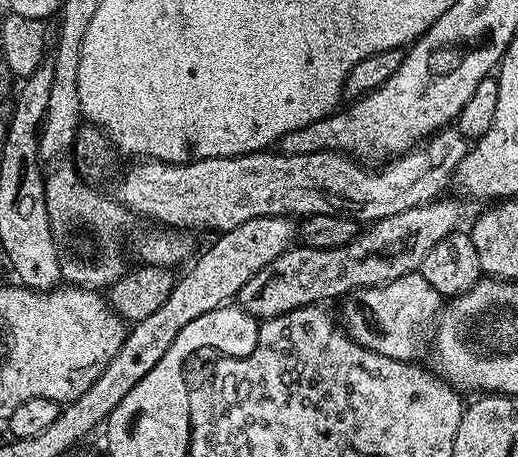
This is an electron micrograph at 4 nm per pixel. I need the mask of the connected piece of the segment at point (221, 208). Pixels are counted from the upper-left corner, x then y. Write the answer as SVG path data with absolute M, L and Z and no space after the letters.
M447 128L377 168L337 150L284 154L267 148L238 158L177 164L138 160L123 172L116 198L131 215L143 214L154 222L167 222L167 227L178 232L221 232L244 224L244 220L294 214L341 214L369 224L435 201L445 191L442 189L451 185L467 149L466 135L457 128Z

